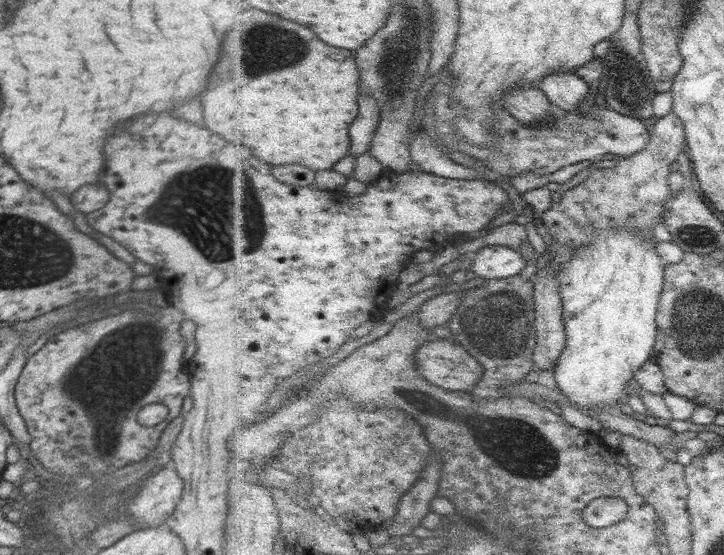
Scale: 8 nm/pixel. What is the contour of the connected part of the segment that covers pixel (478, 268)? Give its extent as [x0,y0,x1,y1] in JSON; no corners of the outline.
[471,245,528,279]

